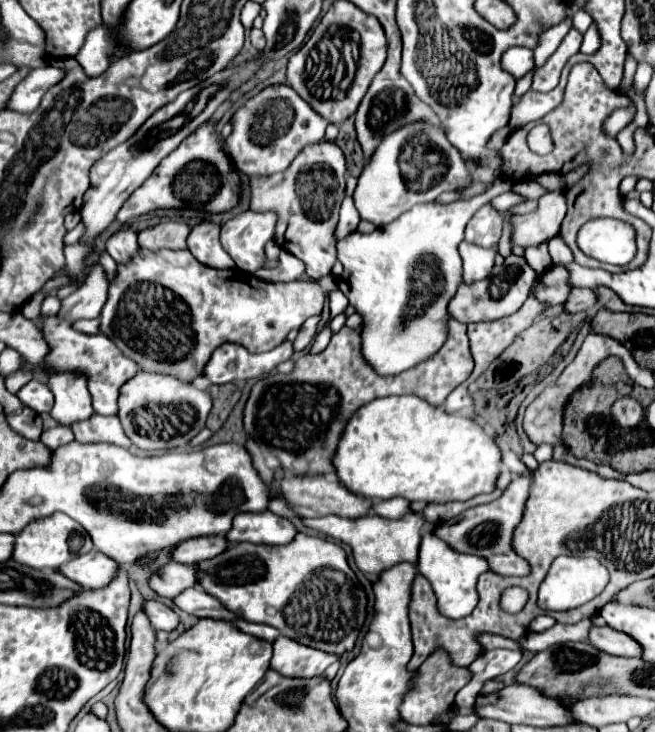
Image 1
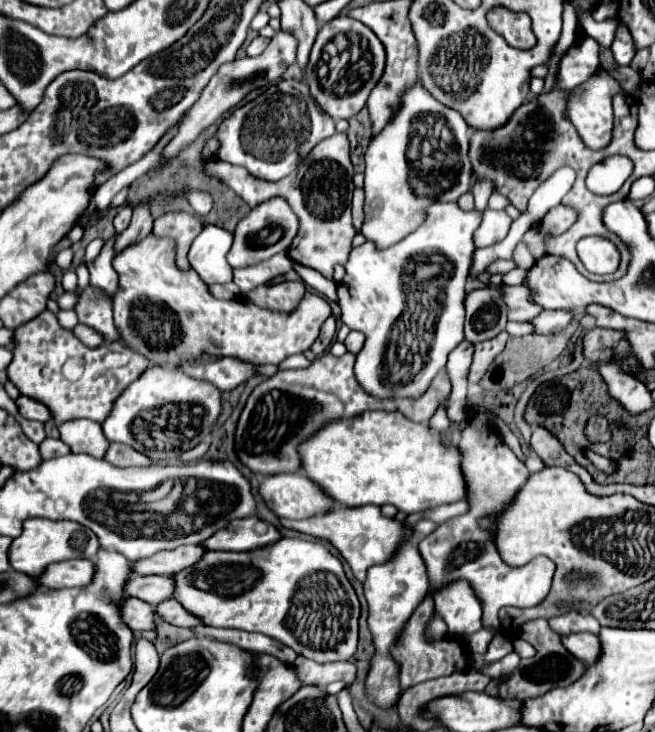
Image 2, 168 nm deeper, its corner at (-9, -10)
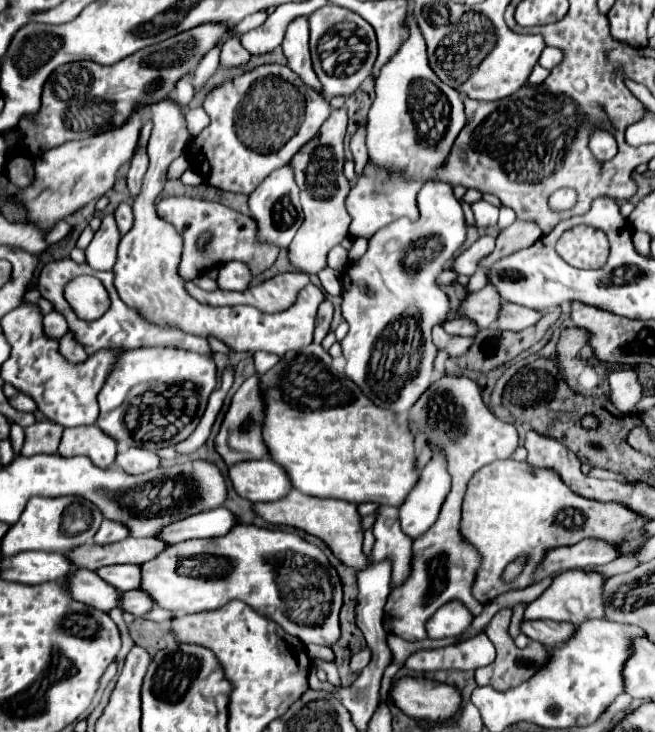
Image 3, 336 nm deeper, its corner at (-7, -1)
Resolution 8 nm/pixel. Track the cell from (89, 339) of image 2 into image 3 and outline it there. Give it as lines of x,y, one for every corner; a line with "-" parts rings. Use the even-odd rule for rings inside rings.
67,332
67,334
59,340
59,352
61,352
61,356
63,356
67,362
71,362
71,364
85,362
85,358
87,358
83,346
79,346
79,342
75,342
75,338
71,338
71,332

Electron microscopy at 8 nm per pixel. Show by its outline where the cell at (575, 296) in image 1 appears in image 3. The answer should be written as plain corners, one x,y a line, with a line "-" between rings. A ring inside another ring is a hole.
503,302
497,316
497,328
501,330
523,330
535,324
541,318
541,312
527,310
525,306
515,306
511,302

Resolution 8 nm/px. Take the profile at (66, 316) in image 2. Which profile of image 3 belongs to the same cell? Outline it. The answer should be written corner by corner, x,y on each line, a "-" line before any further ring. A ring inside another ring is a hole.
49,312
47,316
43,316
43,332
51,340
59,340
61,336
67,334
67,322
63,322
63,316
61,314

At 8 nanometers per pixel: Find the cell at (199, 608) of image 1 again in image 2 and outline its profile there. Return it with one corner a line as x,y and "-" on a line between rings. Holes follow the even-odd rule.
167,599
165,603
159,603
157,605
157,615
163,617
171,625
179,625
179,627
187,627
187,629
205,625
199,617
185,611
185,607
177,599

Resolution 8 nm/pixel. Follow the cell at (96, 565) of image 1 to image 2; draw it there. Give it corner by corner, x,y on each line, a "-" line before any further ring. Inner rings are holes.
73,559
53,563
45,575
41,575
41,583
49,589
65,589
65,587
87,587
93,581
95,563
89,559

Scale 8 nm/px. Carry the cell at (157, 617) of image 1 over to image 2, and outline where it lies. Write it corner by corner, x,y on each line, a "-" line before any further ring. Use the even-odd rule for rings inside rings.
129,597
125,599
123,607
123,617
125,617
125,623
129,623
129,627
133,631
155,631
157,625
155,625
155,607
141,601
141,599
135,599
135,597

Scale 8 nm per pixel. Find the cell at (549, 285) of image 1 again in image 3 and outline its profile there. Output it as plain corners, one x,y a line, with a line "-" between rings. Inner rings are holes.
487,284
477,294
471,294
461,302
457,316
469,320
479,328
489,328
495,322
495,314
499,312
499,306
501,306
499,294
495,294
495,288

